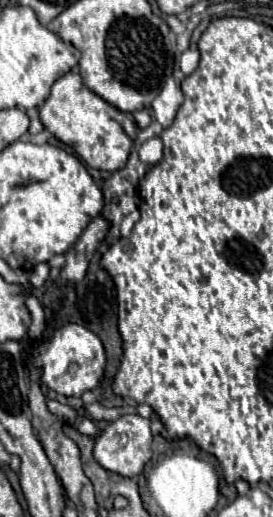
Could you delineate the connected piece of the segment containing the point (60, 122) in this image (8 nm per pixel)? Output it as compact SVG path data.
M76 70L54 82L52 94L40 106L40 120L46 130L50 130L60 142L68 144L88 166L106 172L116 172L126 166L132 140L135 140L138 132L132 117L88 90Z

